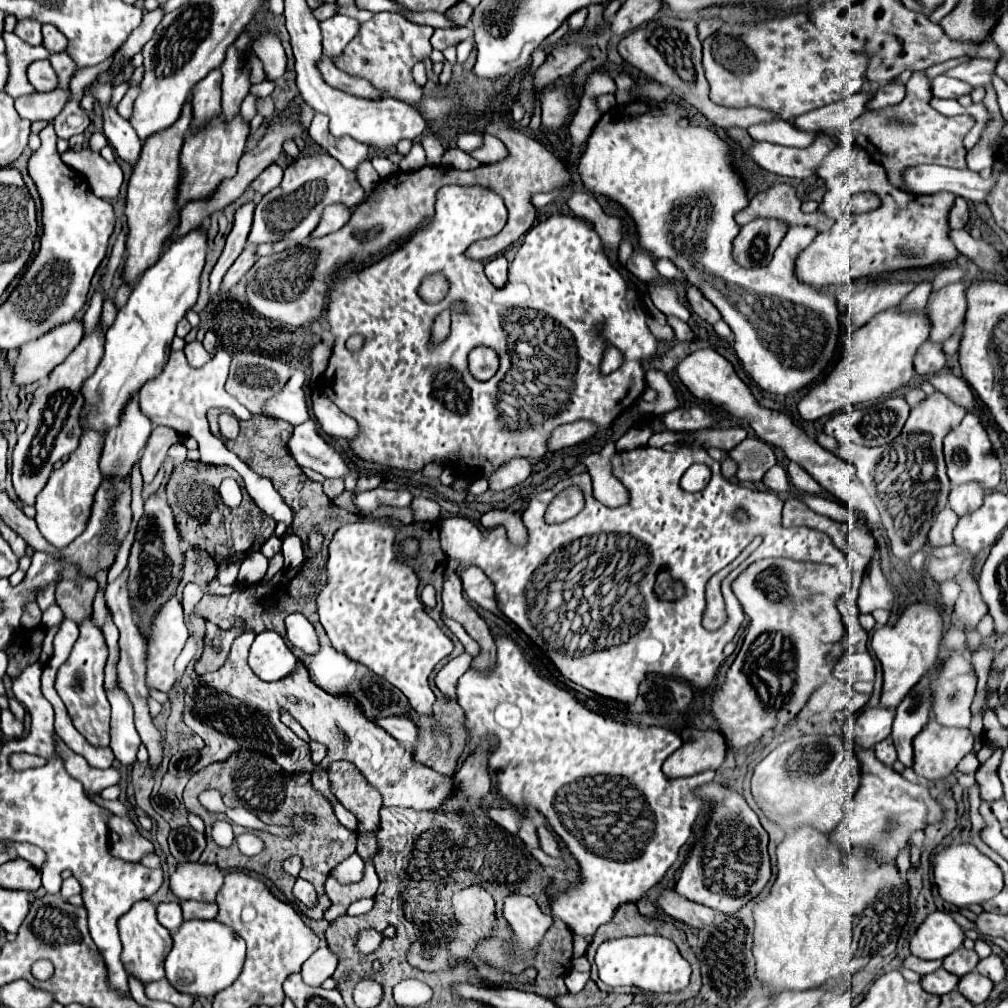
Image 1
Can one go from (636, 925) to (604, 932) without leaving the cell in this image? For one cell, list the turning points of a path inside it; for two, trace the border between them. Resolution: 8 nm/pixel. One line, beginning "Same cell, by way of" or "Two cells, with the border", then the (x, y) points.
Same cell, by way of (620, 927)

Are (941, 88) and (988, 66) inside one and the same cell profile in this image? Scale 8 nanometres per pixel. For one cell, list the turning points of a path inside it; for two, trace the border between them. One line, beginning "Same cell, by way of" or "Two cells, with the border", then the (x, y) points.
Two cells, with the border (944, 75), (946, 75), (946, 77), (951, 77), (952, 79), (959, 79), (960, 81), (965, 81), (968, 85), (971, 85), (973, 88)

